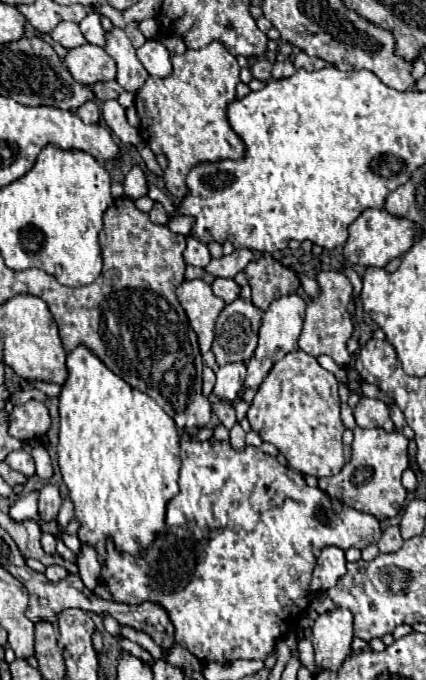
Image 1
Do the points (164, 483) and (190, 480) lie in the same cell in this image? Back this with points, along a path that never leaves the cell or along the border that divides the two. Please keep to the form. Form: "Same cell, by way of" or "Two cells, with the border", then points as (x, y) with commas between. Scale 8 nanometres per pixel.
Two cells, with the border (122, 551), (140, 556), (142, 550), (149, 547), (158, 534), (165, 532), (167, 503), (180, 491), (178, 480), (180, 477), (180, 443), (182, 437)

